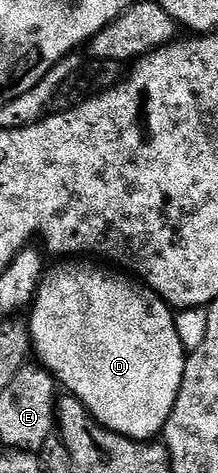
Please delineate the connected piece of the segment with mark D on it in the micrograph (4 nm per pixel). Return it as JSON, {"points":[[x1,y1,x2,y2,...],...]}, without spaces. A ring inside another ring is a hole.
{"points":[[73,259,68,263,57,263,54,269,52,266,45,276,42,277,41,285,37,289,37,297,33,300,31,312,28,314,30,317,27,317,27,328,31,338,32,352,35,354,36,360,53,374,54,378,59,382,60,388,66,394,78,397,87,407,87,411,104,429,110,429,113,433,129,437,132,441,152,442,162,436,167,419,175,407,175,399,179,395,179,387,183,383,187,351,179,339,177,318,169,304,154,289,150,289,148,285,140,280,134,279,124,272,114,271,104,264,101,264,102,266,88,265,85,261,88,260]]}

